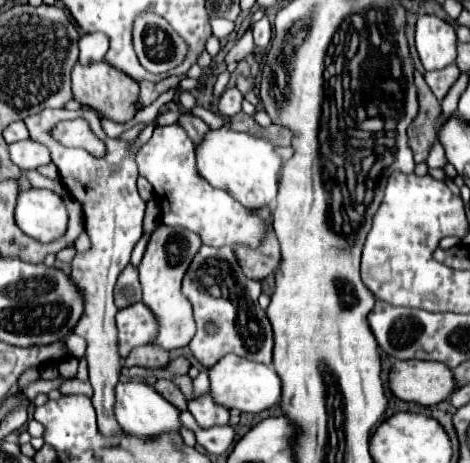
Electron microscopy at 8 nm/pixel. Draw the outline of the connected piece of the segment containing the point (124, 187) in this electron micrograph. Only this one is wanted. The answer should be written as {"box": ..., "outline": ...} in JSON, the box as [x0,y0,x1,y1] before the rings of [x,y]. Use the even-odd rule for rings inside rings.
{"box":[24,106,146,438],"outline":[[[82,106],[76,112],[70,112],[64,108],[62,110],[42,110],[40,114],[26,118],[24,122],[30,130],[30,138],[34,138],[36,142],[44,144],[50,150],[52,162],[58,166],[62,184],[80,202],[82,212],[84,212],[84,228],[86,228],[86,234],[88,234],[92,246],[86,252],[78,252],[72,260],[72,280],[84,292],[84,298],[86,298],[84,316],[80,318],[74,332],[88,342],[86,360],[88,360],[88,370],[90,370],[90,384],[94,388],[92,404],[98,414],[98,430],[106,438],[120,436],[122,428],[114,416],[114,404],[116,404],[114,388],[120,380],[120,356],[116,352],[116,322],[114,322],[118,308],[114,306],[112,292],[114,292],[116,278],[130,262],[134,244],[142,238],[142,218],[144,218],[146,202],[140,198],[140,194],[136,190],[138,166],[136,166],[136,150],[132,148],[136,140],[122,140],[122,138],[106,136],[100,126],[100,116],[96,114],[96,110],[92,110],[88,106]],[[70,118],[90,120],[90,126],[94,128],[94,132],[98,136],[102,136],[102,140],[106,142],[104,158],[94,158],[86,150],[72,152],[70,148],[60,146],[50,136],[50,130],[54,124],[58,124],[62,120],[70,120]],[[76,186],[80,186],[82,190],[78,192]]]}

